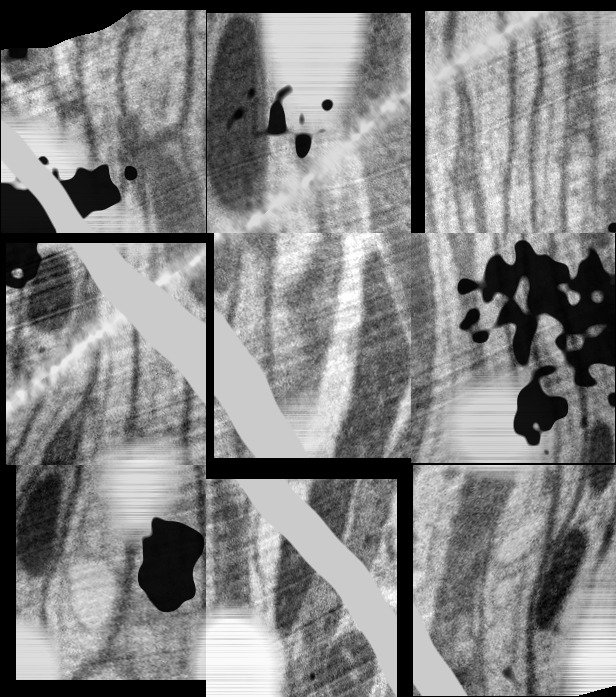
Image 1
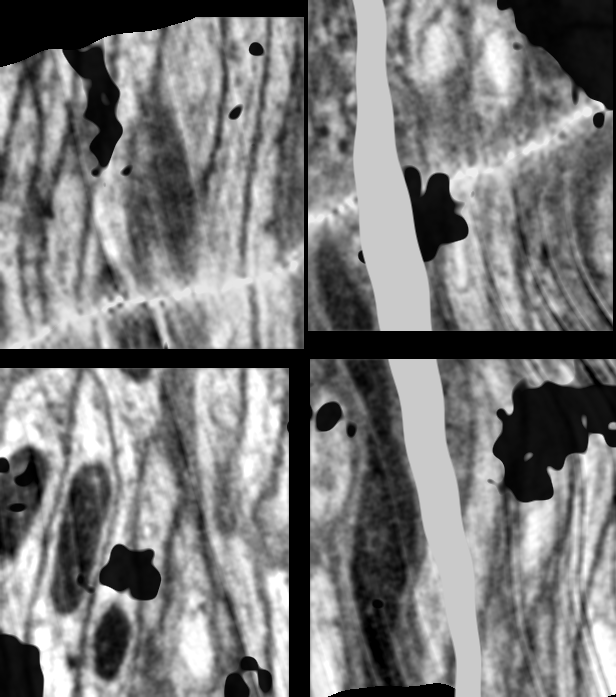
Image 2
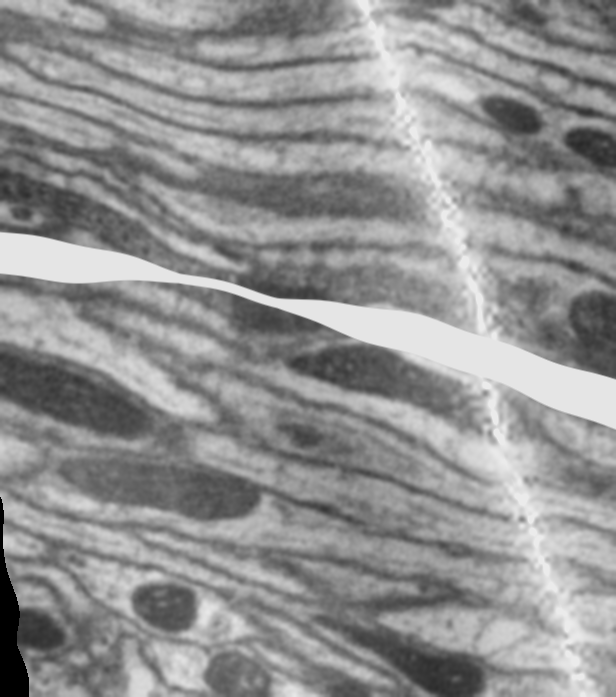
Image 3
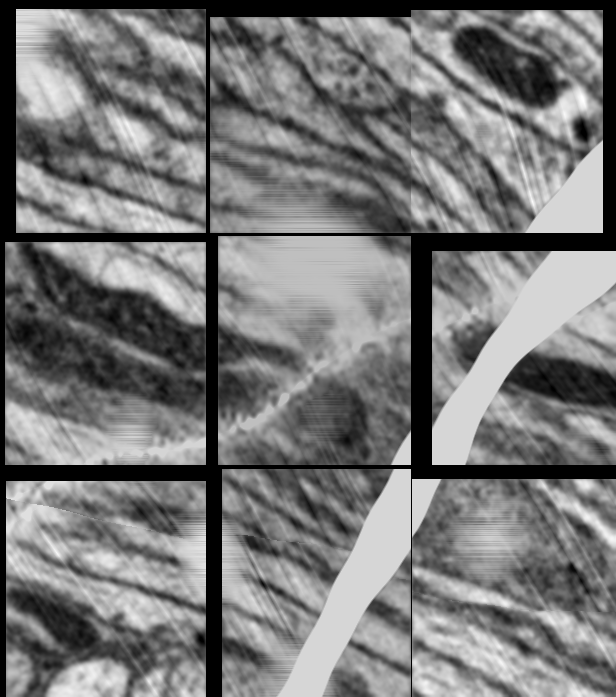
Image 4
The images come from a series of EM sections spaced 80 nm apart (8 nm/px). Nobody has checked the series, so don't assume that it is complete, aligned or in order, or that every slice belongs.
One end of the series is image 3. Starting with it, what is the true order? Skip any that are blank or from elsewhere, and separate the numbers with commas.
3, 1, 4, 2

